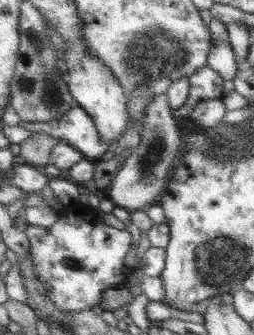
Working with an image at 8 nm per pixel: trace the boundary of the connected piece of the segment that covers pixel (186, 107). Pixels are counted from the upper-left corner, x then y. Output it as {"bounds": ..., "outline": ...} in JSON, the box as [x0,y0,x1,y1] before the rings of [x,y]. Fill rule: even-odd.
{"bounds":[173,66,224,119],"outline":[[[203,66],[189,77],[189,99],[183,106],[173,110],[175,119],[190,117],[193,107],[201,101],[222,99],[224,95],[224,81],[215,70]]]}

